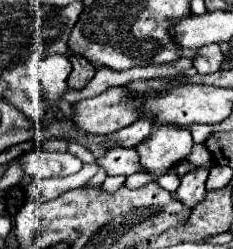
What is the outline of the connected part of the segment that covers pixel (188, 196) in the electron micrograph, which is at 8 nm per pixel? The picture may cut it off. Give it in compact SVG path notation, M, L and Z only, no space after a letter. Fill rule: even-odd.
M198 167L198 169L186 173L182 177L182 181L180 181L178 191L176 191L178 199L186 207L192 209L196 203L200 203L204 199L204 193L206 193L204 183L206 183L206 179L208 179L208 169L204 169L204 167Z

